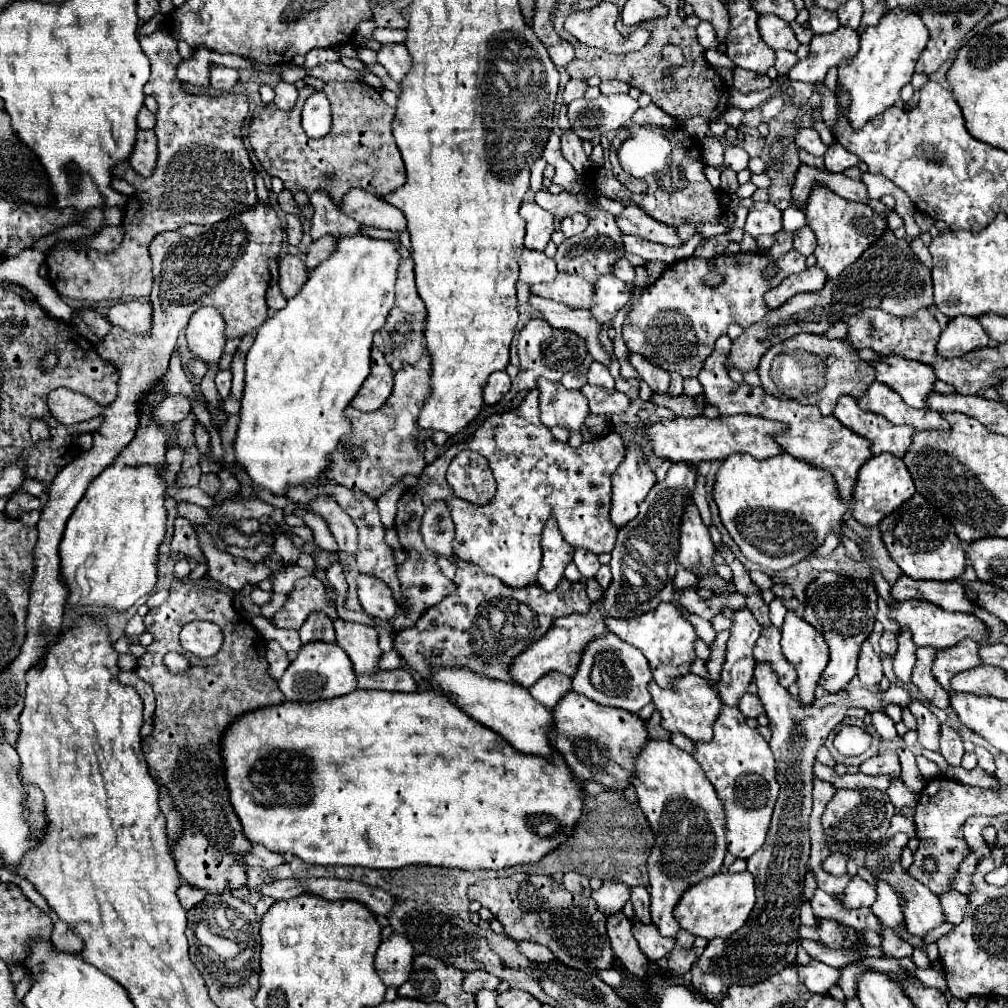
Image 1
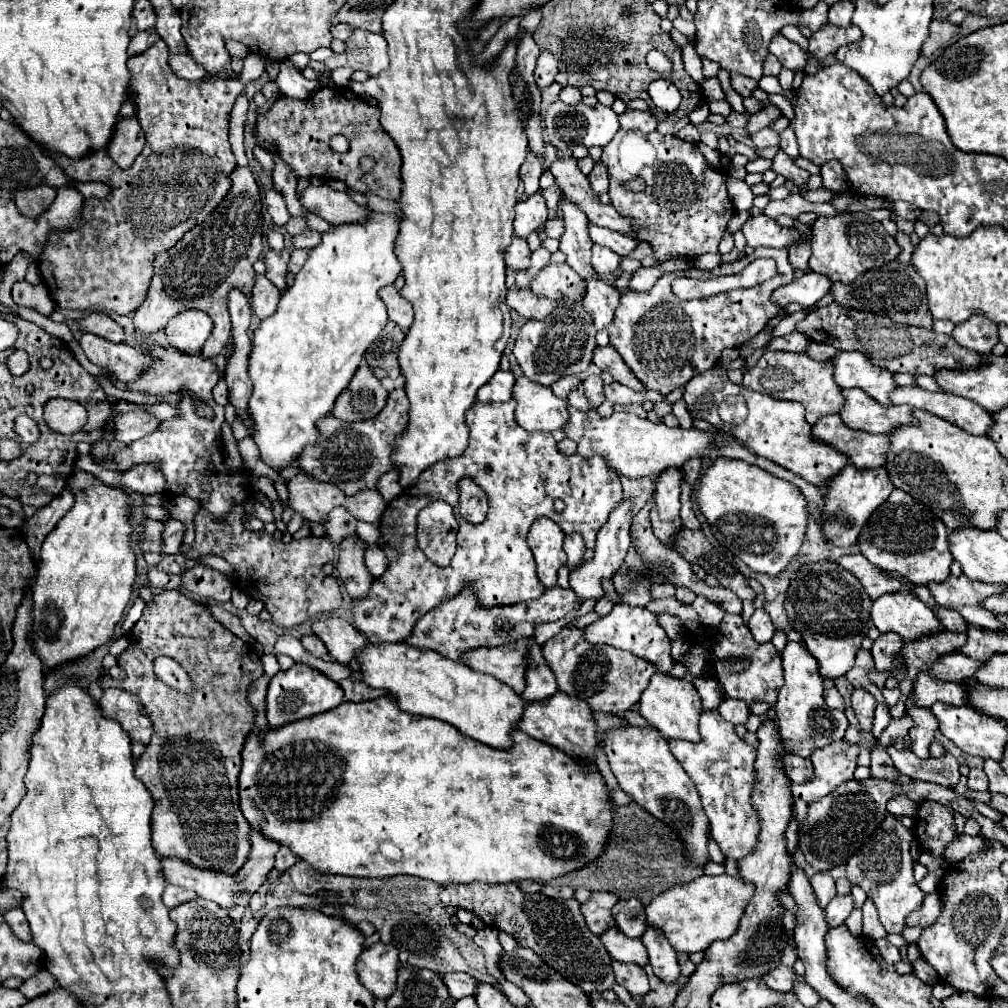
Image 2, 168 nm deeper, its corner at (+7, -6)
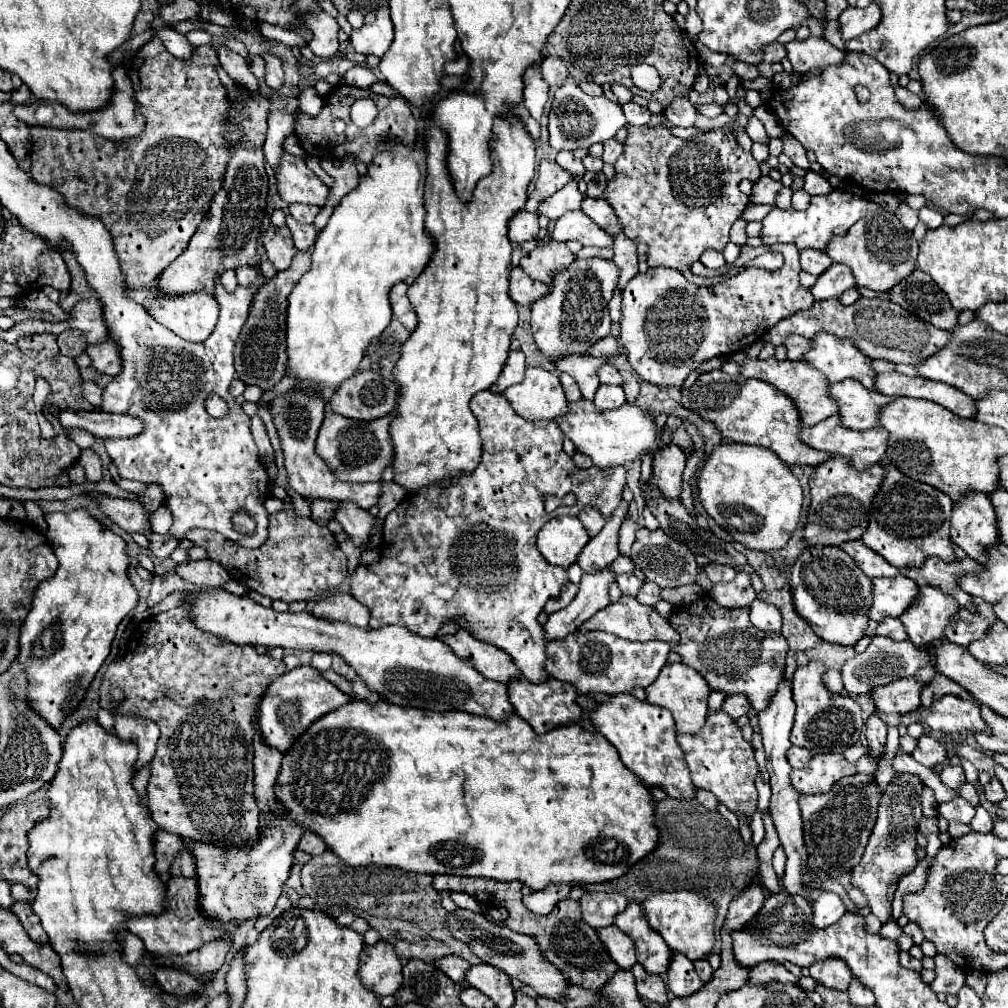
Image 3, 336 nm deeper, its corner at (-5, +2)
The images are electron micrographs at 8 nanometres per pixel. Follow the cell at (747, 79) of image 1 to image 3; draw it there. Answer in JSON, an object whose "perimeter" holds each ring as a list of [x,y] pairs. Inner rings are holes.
{"perimeter":[[[734,62],[734,72],[740,80],[756,80],[760,78],[760,72],[756,66],[750,66],[750,64],[744,64],[744,62]]]}

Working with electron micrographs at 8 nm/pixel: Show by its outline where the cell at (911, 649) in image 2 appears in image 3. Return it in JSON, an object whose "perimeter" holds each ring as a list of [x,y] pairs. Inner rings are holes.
{"perimeter":[[[922,586],[920,596],[900,620],[916,648],[928,648],[936,640],[944,640],[944,630],[958,616],[958,604],[948,594],[932,586]]]}

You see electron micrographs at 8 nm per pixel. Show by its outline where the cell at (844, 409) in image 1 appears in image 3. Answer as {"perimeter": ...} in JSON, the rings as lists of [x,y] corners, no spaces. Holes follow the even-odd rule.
{"perimeter":[[[838,414],[814,424],[812,428],[804,428],[800,432],[800,438],[802,442],[810,444],[812,448],[816,450],[824,450],[824,452],[830,452],[830,454],[838,454],[838,456],[846,456],[854,468],[858,470],[866,470],[868,466],[874,466],[876,462],[880,462],[880,458],[884,456],[886,452],[886,440],[888,440],[888,434],[886,430],[880,428],[872,428],[872,430],[848,430],[842,426],[842,420],[838,418]]]}

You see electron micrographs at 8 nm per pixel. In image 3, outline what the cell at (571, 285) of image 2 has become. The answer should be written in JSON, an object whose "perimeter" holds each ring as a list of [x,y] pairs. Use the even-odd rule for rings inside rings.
{"perimeter":[[[550,242],[544,248],[536,248],[534,252],[526,254],[520,260],[520,266],[530,278],[550,284],[554,274],[564,270],[572,262],[574,262],[574,254],[566,248],[566,244]]]}

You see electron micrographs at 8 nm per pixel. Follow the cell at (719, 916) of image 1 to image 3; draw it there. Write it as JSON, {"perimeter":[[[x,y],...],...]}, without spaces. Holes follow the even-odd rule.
{"perimeter":[[[674,890],[666,894],[652,894],[642,902],[644,912],[648,916],[650,928],[656,930],[666,944],[672,950],[678,950],[686,954],[690,960],[704,958],[712,952],[716,934],[714,934],[714,922],[716,922],[716,904],[710,902],[710,898],[702,898],[700,892],[690,890]]]}

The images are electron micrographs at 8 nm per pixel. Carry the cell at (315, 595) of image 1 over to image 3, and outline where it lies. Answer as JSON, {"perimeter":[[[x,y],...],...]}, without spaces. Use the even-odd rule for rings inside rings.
{"perimeter":[[[288,500],[284,508],[268,516],[268,538],[260,548],[244,548],[236,542],[222,538],[222,534],[212,530],[190,530],[186,534],[196,546],[208,550],[208,556],[228,568],[232,578],[248,590],[256,590],[272,600],[290,602],[310,602],[330,594],[348,578],[346,556],[338,546],[336,536],[312,522],[310,518],[296,518],[294,506]]]}

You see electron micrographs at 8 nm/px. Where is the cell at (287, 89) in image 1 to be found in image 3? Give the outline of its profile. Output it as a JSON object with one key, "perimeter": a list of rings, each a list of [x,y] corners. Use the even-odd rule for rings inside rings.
{"perimeter":[[[262,54],[262,58],[266,60],[266,86],[270,90],[280,90],[284,86],[284,70],[282,70],[282,62],[272,56],[272,54]]]}

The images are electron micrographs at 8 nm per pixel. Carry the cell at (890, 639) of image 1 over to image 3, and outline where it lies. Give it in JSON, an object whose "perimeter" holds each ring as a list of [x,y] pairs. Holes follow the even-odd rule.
{"perimeter":[[[886,618],[884,622],[880,622],[878,628],[876,628],[876,634],[878,636],[888,636],[892,640],[904,640],[904,638],[908,638],[906,632],[904,632],[902,622],[898,618]]]}

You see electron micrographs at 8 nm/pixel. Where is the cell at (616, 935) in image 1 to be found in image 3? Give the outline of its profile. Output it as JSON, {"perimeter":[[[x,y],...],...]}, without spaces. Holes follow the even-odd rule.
{"perimeter":[[[638,964],[632,966],[632,974],[636,978],[636,988],[638,988],[638,994],[642,998],[648,998],[648,1000],[658,1002],[658,1004],[664,1004],[668,1000],[666,982],[660,976],[646,974],[646,970],[642,970],[642,966],[638,966]]]}

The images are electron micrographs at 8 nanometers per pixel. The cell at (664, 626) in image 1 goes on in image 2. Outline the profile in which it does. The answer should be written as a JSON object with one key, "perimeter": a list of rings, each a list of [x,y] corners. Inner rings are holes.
{"perimeter":[[[614,604],[612,612],[596,622],[592,622],[588,628],[584,628],[584,638],[592,644],[610,644],[620,650],[628,650],[640,658],[646,658],[652,662],[660,672],[668,672],[674,664],[670,656],[670,638],[662,630],[662,626],[656,622],[656,616],[644,608],[628,606],[628,604]]]}

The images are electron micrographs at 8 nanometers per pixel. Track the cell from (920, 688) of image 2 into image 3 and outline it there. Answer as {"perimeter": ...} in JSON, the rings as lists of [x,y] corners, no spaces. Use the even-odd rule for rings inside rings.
{"perimeter":[[[900,678],[874,690],[874,704],[878,712],[900,712],[906,714],[918,708],[920,694],[928,686],[926,682],[914,682],[914,678]]]}

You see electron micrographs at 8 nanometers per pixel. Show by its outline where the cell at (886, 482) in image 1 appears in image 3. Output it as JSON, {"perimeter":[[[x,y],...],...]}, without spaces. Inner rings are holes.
{"perimeter":[[[830,458],[824,464],[816,466],[816,472],[810,476],[810,512],[808,512],[808,524],[804,530],[804,538],[810,544],[824,544],[824,546],[840,546],[846,540],[858,540],[866,532],[866,522],[870,514],[870,504],[874,494],[878,494],[878,482],[882,482],[882,462],[870,466],[868,470],[854,470],[850,462],[842,462],[842,458]]]}

